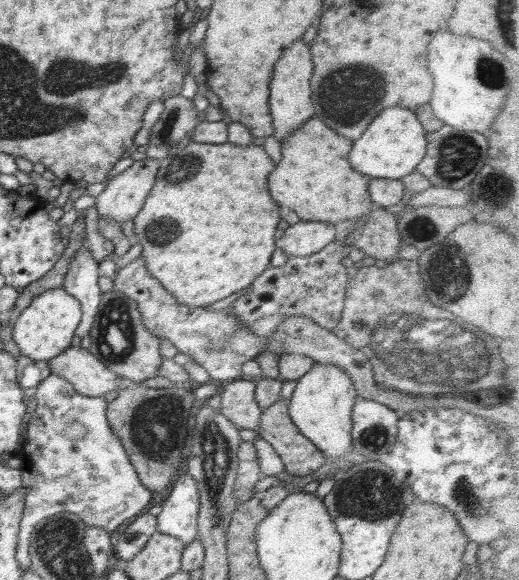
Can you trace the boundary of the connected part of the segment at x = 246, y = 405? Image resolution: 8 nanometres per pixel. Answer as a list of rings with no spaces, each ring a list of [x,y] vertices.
[[[237,380],[223,384],[219,392],[222,414],[236,429],[259,432],[262,411],[255,400],[255,385],[248,380]]]

